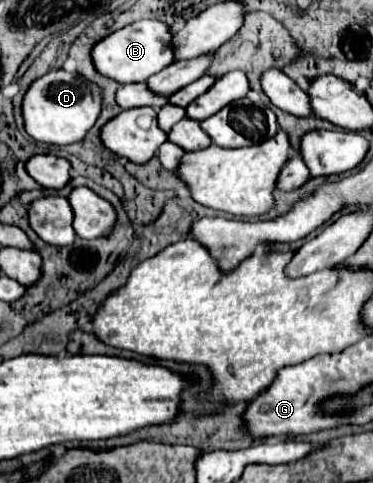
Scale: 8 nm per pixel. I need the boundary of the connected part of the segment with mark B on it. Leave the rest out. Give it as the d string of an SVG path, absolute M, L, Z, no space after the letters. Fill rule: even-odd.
M137 21L131 23L115 33L111 33L109 37L101 39L95 47L93 47L93 63L95 69L119 83L141 83L147 81L151 75L163 71L165 67L169 67L175 61L175 49L171 47L169 39L173 39L171 35L171 27L163 21Z

